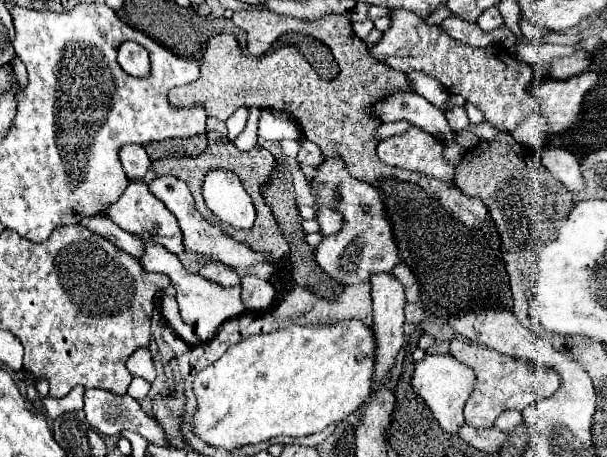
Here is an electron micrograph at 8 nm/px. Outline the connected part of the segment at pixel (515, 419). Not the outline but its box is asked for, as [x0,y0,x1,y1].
[495,411,521,433]

